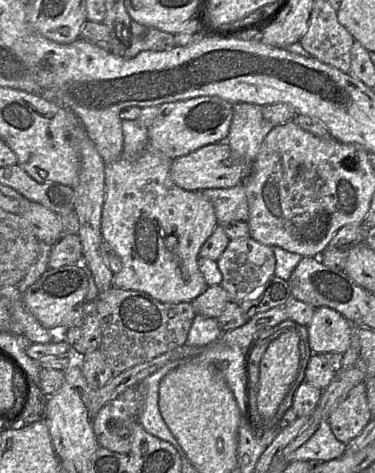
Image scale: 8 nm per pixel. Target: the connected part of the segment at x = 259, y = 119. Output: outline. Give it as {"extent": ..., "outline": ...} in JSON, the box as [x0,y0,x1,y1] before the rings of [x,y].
{"extent":[226,102,273,163],"outline":[[[246,102],[234,104],[233,119],[226,140],[233,158],[252,163],[273,127],[264,118],[261,105]]]}

